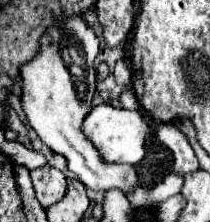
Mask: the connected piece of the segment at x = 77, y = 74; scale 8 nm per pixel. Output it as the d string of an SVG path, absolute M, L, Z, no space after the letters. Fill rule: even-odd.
M81 16L67 18L65 24L47 28L41 36L41 50L31 62L21 66L23 78L23 110L37 136L57 154L65 156L69 170L91 190L107 192L121 190L125 196L139 186L139 176L129 164L107 164L81 126L85 116L93 108L93 96L97 88L93 60L99 52L99 40ZM93 70L93 80L91 80Z

